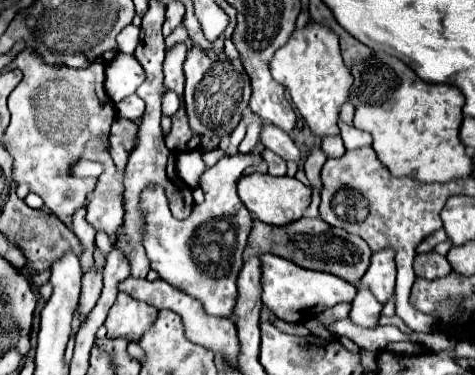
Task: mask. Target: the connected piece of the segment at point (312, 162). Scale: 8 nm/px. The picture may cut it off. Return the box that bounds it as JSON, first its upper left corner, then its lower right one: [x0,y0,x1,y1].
[305,149,327,191]

